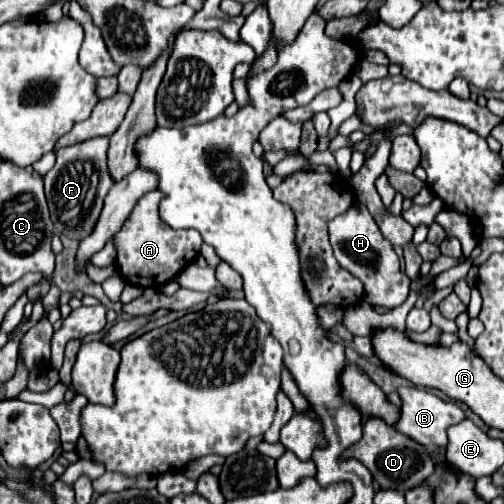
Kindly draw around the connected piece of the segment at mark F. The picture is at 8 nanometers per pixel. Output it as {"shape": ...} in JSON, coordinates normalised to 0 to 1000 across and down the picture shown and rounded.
{"shape":[[[192,270],[133,294],[117,294],[109,302],[113,321],[85,353],[89,353],[89,385],[93,385],[101,433],[117,464],[161,476],[169,464],[177,464],[177,456],[185,456],[196,421],[204,413],[204,393],[224,369],[208,321],[208,290],[216,290],[216,274]]]}

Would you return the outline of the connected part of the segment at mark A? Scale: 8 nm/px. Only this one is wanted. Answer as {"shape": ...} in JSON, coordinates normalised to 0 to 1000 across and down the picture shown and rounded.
{"shape":[[[312,377],[288,385],[272,401],[264,425],[256,429],[256,440],[248,440],[240,460],[224,472],[232,496],[228,524],[236,532],[240,552],[252,563],[276,571],[315,571],[343,556],[359,536],[387,520],[403,484],[403,472],[399,464],[391,464],[391,456],[335,456],[335,448],[327,448],[327,440],[319,440],[315,433],[315,397],[319,385],[312,385]]]}

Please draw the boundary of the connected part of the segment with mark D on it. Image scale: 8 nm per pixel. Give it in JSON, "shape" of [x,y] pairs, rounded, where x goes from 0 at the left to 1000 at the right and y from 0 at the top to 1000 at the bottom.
{"shape":[[[732,829],[720,845],[720,869],[688,889],[681,909],[704,909],[720,925],[728,925],[752,960],[752,968],[768,972],[788,972],[788,976],[808,976],[823,964],[831,964],[843,948],[851,948],[863,933],[863,921],[851,905],[851,897],[839,885],[827,885],[815,869],[804,869],[796,857],[788,857],[780,845],[764,841],[756,829]]]}

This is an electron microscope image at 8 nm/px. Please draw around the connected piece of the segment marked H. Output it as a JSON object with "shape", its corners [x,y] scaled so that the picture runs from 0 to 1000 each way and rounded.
{"shape":[[[704,397],[688,421],[665,429],[653,440],[649,456],[657,456],[653,476],[657,476],[657,488],[661,488],[673,528],[720,560],[724,595],[736,607],[784,611],[804,599],[804,591],[812,587],[815,556],[796,540],[792,512],[788,512],[780,488],[772,480],[764,480],[764,472],[752,460],[752,448],[740,440],[740,429],[732,425],[724,405]]]}

